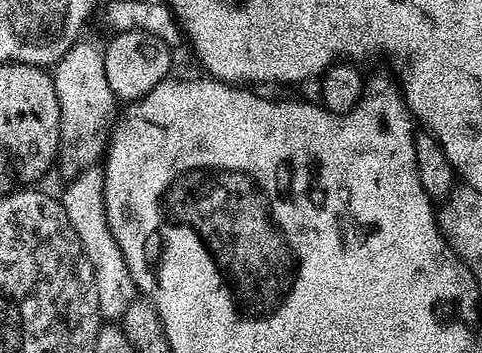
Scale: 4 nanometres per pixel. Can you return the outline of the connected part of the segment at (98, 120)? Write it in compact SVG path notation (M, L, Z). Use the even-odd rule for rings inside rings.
M79 40L75 43L68 54L55 64L52 75L60 109L56 170L69 182L86 168L93 167L105 155L110 121L115 119L118 102L108 86L103 49L92 42Z

